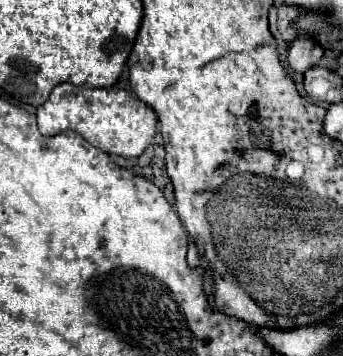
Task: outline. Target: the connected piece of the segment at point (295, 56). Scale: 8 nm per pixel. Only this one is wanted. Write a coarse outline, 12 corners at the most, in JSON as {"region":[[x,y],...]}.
{"region":[[298,36],[288,52],[292,70],[304,74],[324,50],[308,36]]}

